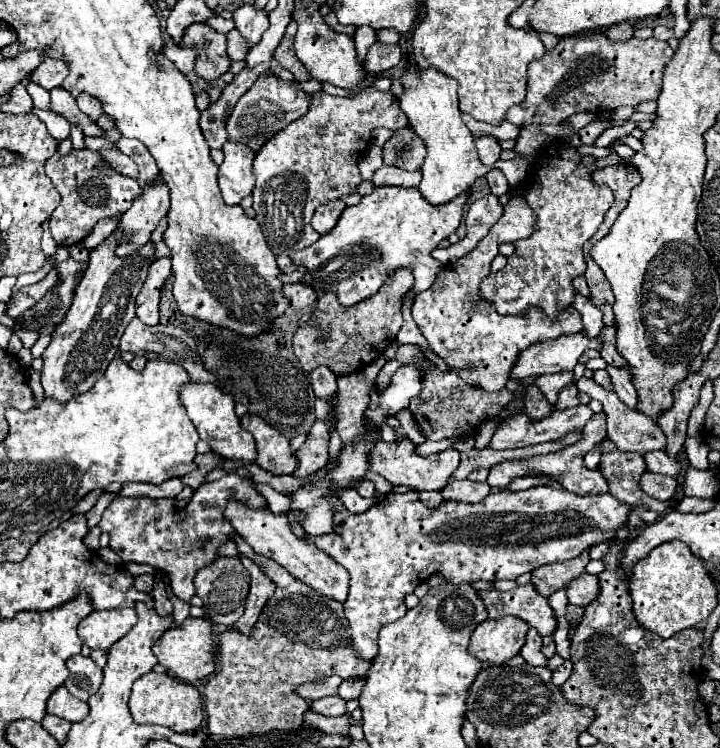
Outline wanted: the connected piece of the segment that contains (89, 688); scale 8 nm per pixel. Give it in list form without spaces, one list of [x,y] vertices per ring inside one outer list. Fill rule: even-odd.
[[[72,656],[66,662],[70,676],[64,682],[64,686],[80,700],[88,700],[92,694],[98,692],[100,684],[102,684],[102,668],[98,668],[92,658],[84,658],[84,656]]]

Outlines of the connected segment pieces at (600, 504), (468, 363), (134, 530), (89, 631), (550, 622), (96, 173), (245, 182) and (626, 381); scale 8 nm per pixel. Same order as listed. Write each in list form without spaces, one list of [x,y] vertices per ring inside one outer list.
[[[536,486],[524,492],[498,490],[488,494],[478,504],[442,502],[438,510],[426,508],[416,492],[390,492],[390,496],[374,504],[364,514],[350,514],[340,504],[340,514],[336,514],[336,534],[304,540],[316,544],[334,562],[342,564],[348,570],[350,590],[344,602],[344,614],[350,622],[352,650],[358,658],[374,660],[378,656],[380,628],[406,614],[408,608],[404,606],[404,598],[432,574],[444,574],[454,584],[474,580],[516,580],[518,576],[532,572],[544,564],[570,560],[600,542],[612,542],[616,530],[628,522],[630,510],[630,504],[620,502],[612,494],[580,496],[568,490],[554,490],[550,486]]]
[[[512,198],[504,206],[502,218],[492,226],[476,250],[466,254],[460,262],[448,264],[440,270],[436,282],[414,298],[412,316],[426,336],[430,348],[454,370],[466,384],[486,392],[502,390],[508,382],[508,370],[516,362],[516,354],[532,342],[558,338],[562,334],[576,334],[582,330],[580,314],[572,306],[560,312],[556,322],[548,322],[540,310],[528,310],[520,316],[500,316],[492,306],[476,298],[480,282],[490,274],[490,262],[496,256],[496,246],[502,242],[516,242],[526,238],[536,224],[536,216],[522,198]]]
[[[226,474],[216,482],[208,482],[194,492],[186,510],[174,510],[174,500],[152,500],[152,498],[114,498],[106,508],[100,528],[110,534],[110,548],[122,558],[122,562],[150,564],[160,568],[170,576],[174,594],[190,602],[194,596],[194,576],[200,568],[210,566],[218,554],[218,546],[232,538],[232,524],[222,518],[224,502],[228,498],[252,498],[260,502],[260,494],[250,480],[240,478],[238,474]]]
[[[134,608],[122,610],[94,610],[86,616],[80,626],[78,634],[90,648],[108,650],[114,642],[118,642],[134,624],[138,616]]]
[[[532,584],[518,586],[508,592],[498,590],[478,590],[478,596],[482,598],[488,618],[500,618],[500,616],[518,616],[528,626],[536,628],[540,636],[554,634],[556,630],[556,618],[554,610],[548,606],[546,598],[540,598],[536,590],[532,590]]]
[[[88,148],[72,150],[70,156],[64,158],[60,154],[54,154],[46,162],[46,174],[62,196],[60,206],[50,218],[50,232],[56,244],[64,248],[80,244],[82,238],[86,238],[100,220],[122,216],[128,206],[142,194],[138,180],[114,172],[102,162],[98,152],[92,152]]]
[[[232,138],[224,144],[222,152],[224,152],[224,162],[220,164],[218,186],[222,190],[224,202],[234,206],[234,204],[240,204],[242,198],[252,194],[254,152],[248,150],[248,146],[244,146],[242,142],[236,142]]]
[[[606,366],[606,372],[610,374],[612,378],[612,384],[614,384],[614,392],[618,394],[618,398],[626,404],[626,406],[632,406],[636,408],[636,402],[638,402],[638,394],[630,382],[630,374],[628,370],[622,370],[622,368],[616,368],[616,366]]]

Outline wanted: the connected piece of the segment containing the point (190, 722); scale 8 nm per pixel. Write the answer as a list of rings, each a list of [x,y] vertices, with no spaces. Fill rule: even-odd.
[[[158,672],[144,674],[134,682],[130,694],[130,712],[138,724],[162,724],[174,732],[194,732],[204,720],[204,704],[198,688]]]

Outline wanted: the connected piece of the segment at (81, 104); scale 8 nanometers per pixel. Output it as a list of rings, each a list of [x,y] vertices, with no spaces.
[[[80,94],[78,98],[78,108],[90,116],[92,122],[96,122],[100,116],[102,116],[102,110],[100,110],[100,102],[96,102],[96,98],[88,96],[88,94]]]

